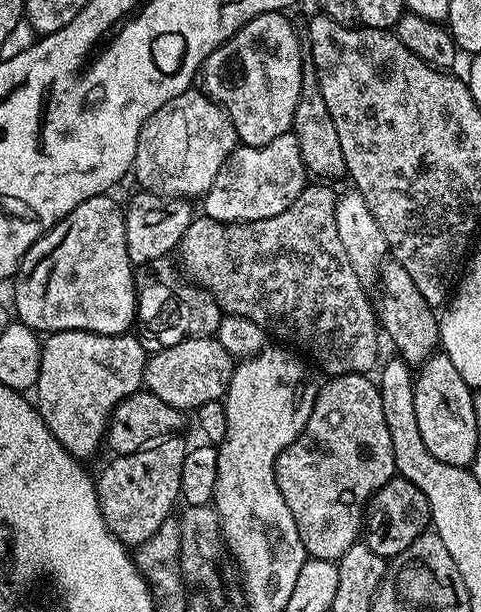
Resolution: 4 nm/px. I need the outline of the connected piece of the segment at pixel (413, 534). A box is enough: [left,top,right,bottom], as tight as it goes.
[363,476,430,560]

